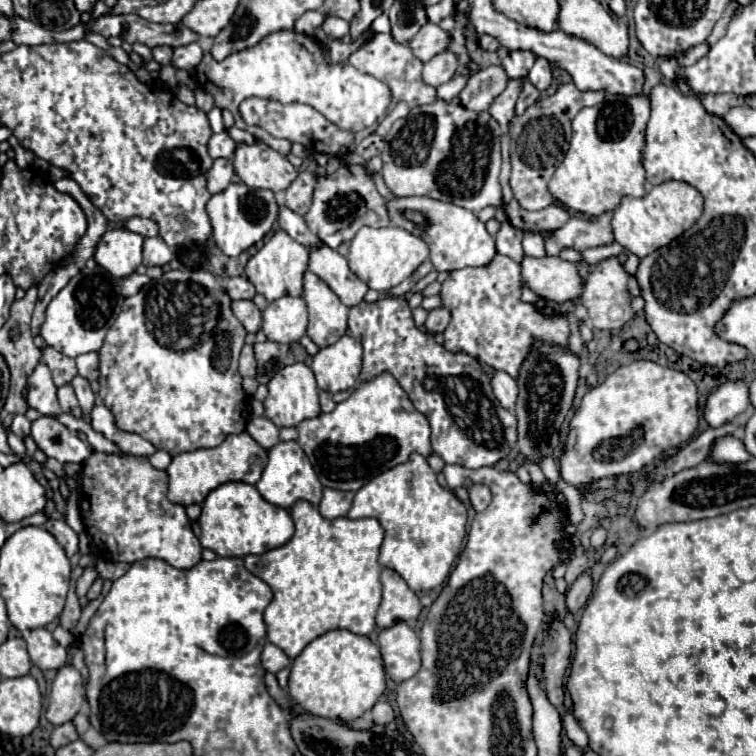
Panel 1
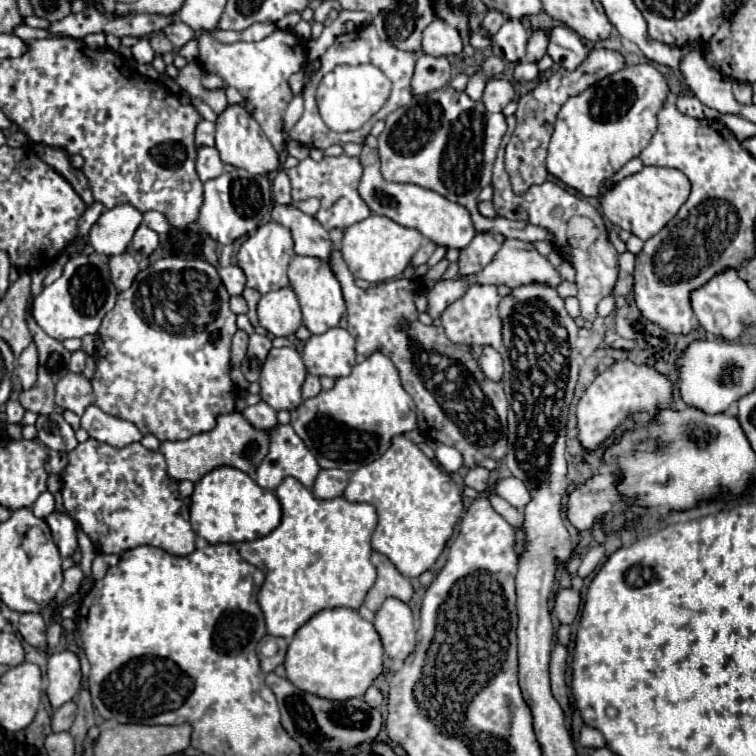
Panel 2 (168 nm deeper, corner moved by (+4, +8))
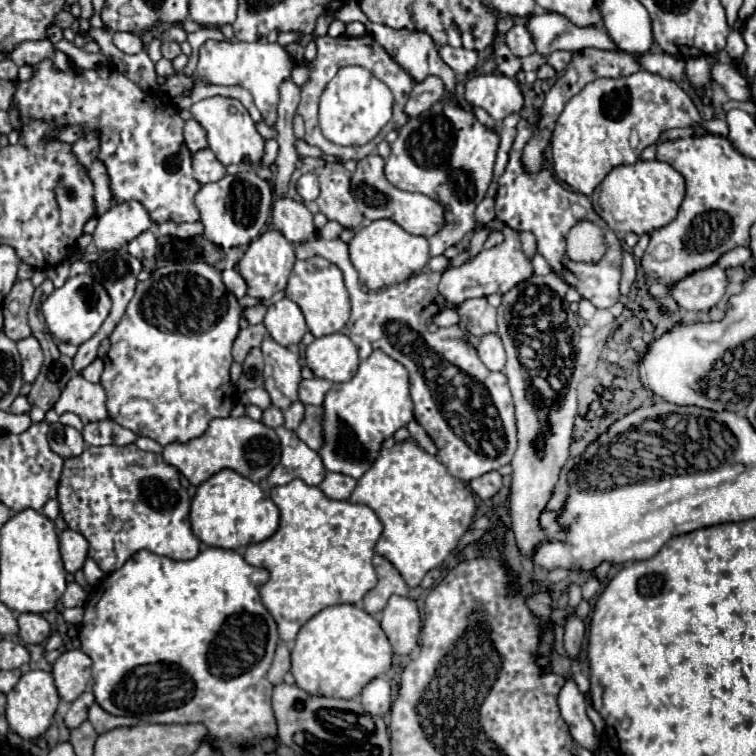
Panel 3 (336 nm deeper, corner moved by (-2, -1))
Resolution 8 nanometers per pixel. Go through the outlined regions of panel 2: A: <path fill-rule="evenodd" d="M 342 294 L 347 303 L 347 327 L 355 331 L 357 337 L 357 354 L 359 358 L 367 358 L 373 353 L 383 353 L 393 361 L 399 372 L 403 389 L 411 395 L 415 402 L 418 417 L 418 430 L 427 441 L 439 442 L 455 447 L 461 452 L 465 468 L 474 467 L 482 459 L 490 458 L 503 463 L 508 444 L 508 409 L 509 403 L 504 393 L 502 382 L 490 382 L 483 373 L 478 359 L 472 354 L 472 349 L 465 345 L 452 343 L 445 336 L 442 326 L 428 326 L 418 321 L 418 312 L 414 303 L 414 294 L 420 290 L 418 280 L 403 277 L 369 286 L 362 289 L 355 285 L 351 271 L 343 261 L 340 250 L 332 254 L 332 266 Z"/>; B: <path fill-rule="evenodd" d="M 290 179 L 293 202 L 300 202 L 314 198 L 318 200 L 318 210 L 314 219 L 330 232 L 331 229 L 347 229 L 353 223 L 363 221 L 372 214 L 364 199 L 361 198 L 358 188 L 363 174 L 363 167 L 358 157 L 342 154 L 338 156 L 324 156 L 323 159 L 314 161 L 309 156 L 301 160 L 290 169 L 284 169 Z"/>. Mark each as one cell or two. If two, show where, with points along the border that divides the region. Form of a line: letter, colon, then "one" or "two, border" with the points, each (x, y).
A: one
B: one

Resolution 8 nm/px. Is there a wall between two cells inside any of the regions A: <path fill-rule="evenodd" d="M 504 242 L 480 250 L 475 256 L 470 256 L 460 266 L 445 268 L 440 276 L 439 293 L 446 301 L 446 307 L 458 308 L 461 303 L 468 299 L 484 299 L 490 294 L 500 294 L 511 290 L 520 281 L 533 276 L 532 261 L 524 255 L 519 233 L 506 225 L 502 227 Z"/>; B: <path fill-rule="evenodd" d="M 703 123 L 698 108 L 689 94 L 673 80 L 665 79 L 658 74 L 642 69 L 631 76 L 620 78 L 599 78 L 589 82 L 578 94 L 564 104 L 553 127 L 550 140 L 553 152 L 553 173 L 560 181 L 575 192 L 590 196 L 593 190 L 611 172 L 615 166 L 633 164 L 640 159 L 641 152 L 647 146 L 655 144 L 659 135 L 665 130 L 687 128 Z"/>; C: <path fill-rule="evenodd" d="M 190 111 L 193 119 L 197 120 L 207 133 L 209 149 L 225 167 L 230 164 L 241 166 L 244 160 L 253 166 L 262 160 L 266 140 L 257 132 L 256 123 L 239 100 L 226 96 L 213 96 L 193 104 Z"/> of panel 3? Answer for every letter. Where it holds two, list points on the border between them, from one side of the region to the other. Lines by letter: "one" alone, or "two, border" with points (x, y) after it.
A: one
B: one
C: one

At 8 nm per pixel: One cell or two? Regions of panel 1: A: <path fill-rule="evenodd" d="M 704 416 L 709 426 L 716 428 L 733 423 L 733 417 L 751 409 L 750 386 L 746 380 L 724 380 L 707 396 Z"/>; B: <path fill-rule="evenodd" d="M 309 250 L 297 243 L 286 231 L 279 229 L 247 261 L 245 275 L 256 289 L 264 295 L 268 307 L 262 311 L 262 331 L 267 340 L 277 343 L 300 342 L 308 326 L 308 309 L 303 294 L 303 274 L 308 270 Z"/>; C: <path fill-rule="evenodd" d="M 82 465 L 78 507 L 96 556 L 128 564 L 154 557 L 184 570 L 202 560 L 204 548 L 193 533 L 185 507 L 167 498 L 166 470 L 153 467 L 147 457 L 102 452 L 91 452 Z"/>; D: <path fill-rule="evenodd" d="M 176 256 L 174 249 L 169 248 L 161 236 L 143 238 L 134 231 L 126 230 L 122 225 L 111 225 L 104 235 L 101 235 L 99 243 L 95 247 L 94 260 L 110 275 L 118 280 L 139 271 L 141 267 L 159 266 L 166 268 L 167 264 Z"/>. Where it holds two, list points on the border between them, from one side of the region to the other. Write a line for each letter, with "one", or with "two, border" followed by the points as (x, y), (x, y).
A: one
B: two, border (301, 296), (285, 294), (268, 302)
C: one
D: two, border (144, 238), (141, 245), (142, 266)

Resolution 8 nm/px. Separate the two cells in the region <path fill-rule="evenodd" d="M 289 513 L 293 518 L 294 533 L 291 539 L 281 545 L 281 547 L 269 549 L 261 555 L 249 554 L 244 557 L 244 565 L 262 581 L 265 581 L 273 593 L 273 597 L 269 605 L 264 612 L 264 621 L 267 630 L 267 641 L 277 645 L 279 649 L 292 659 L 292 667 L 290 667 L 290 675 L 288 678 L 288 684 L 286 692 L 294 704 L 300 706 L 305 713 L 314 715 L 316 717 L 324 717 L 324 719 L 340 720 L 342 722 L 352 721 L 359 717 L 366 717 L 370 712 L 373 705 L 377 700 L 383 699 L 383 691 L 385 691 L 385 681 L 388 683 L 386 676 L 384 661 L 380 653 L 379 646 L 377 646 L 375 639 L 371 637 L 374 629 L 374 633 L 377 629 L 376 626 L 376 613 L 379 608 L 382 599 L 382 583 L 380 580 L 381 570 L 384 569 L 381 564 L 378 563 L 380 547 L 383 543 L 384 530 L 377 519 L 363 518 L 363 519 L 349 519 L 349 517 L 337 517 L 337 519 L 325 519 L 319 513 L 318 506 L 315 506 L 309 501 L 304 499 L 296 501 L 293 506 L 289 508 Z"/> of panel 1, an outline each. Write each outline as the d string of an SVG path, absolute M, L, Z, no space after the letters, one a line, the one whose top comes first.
M304 499L296 501L289 508L293 518L294 533L291 539L281 547L269 549L261 555L249 554L244 557L244 565L262 581L265 581L273 597L264 612L267 641L295 660L301 651L313 639L333 628L348 629L357 635L371 636L377 629L376 613L382 599L381 570L378 563L380 547L383 543L384 530L377 519L325 519L315 506Z
M333 628L313 639L301 654L292 660L286 692L294 700L294 704L300 706L305 713L345 722L366 717L376 701L385 697L385 681L388 683L384 661L375 639L371 636L357 635L348 629Z

